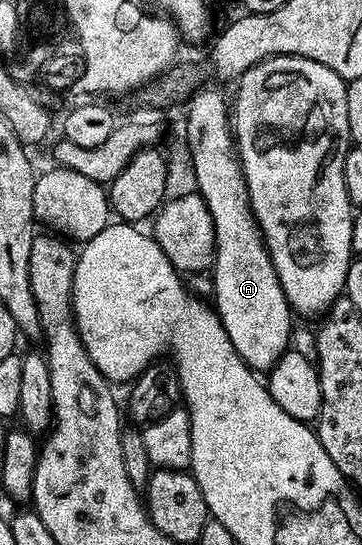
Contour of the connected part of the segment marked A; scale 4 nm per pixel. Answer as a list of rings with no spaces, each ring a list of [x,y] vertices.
[[[200,90],[188,99],[185,134],[193,138],[195,190],[210,210],[217,241],[211,267],[211,294],[217,297],[215,309],[227,336],[231,336],[231,344],[235,344],[235,352],[239,352],[241,359],[255,372],[268,372],[290,349],[295,314],[279,284],[265,238],[249,203],[230,107],[219,91]]]

